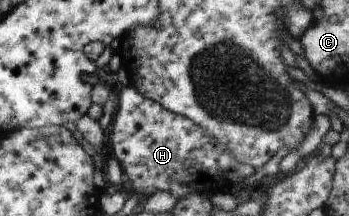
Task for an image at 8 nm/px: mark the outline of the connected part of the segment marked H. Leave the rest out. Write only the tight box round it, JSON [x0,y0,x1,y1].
[108,85,240,200]

